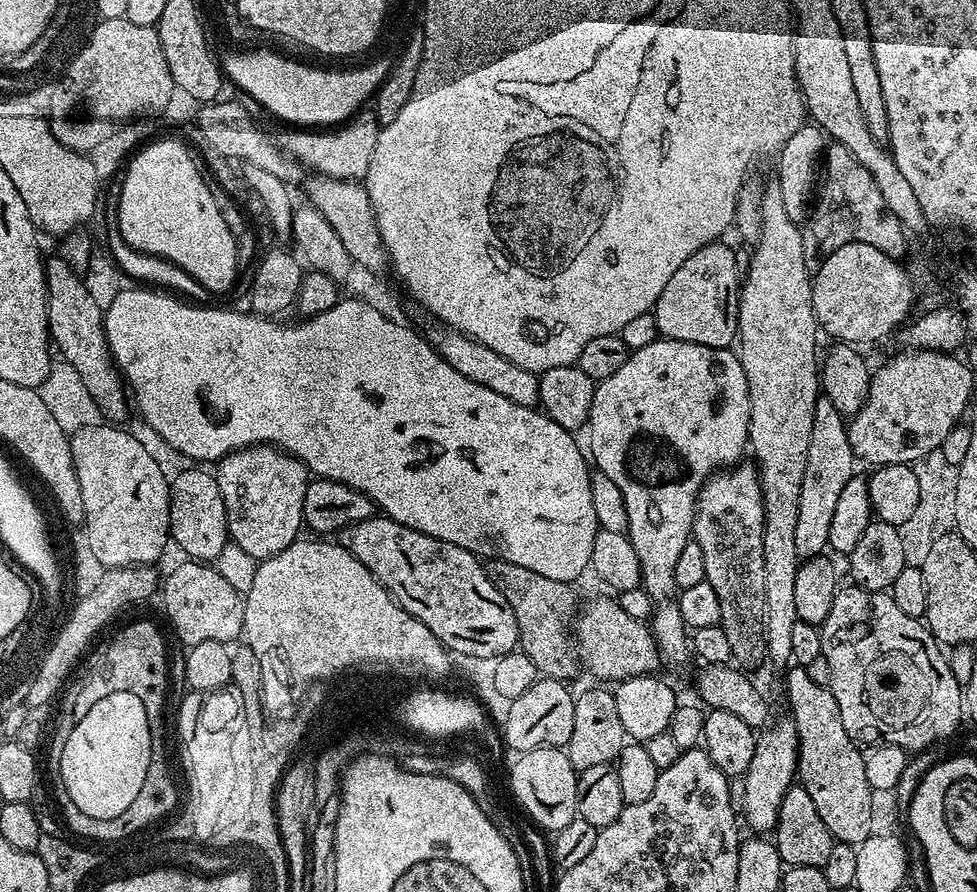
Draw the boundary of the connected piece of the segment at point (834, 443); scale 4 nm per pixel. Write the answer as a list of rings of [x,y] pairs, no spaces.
[[[823,396],[817,400],[814,410],[814,426],[810,430],[810,450],[806,454],[806,474],[802,478],[798,498],[798,526],[794,526],[794,546],[802,558],[819,556],[828,548],[830,521],[846,482],[854,474],[854,457],[848,441],[845,417]]]

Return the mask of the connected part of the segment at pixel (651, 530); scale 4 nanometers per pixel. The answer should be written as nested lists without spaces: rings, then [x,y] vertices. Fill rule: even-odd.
[[[658,338],[650,342],[650,346],[642,346],[642,350],[629,351],[628,360],[622,362],[622,367],[610,374],[610,378],[599,381],[594,390],[594,402],[586,425],[587,447],[594,464],[596,459],[598,471],[622,490],[628,519],[626,535],[642,566],[642,586],[652,599],[650,627],[665,665],[684,664],[694,656],[690,629],[682,622],[682,614],[676,605],[678,589],[674,582],[674,565],[682,555],[682,546],[692,540],[696,500],[712,473],[735,465],[743,457],[740,456],[743,452],[745,455],[749,447],[750,422],[746,373],[740,365],[739,355],[731,347],[715,348],[698,342]]]

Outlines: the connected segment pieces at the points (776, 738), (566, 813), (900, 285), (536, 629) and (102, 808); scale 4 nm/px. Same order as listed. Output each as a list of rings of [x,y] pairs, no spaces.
[[[788,718],[775,720],[773,719],[757,735],[754,758],[750,758],[750,766],[742,777],[746,782],[742,820],[743,823],[745,820],[756,834],[768,834],[775,829],[782,798],[786,798],[786,794],[794,786],[798,776],[800,743],[796,737],[796,725]]]
[[[563,747],[535,748],[529,752],[515,757],[516,765],[512,768],[512,792],[516,800],[528,811],[528,816],[533,825],[555,834],[562,830],[571,820],[577,819],[576,814],[576,777],[575,766],[570,762],[567,751]]]
[[[847,244],[834,254],[830,254],[821,260],[819,268],[815,269],[811,277],[813,314],[816,316],[819,327],[824,328],[836,342],[843,342],[853,346],[868,344],[871,340],[880,340],[897,331],[909,319],[910,314],[905,312],[904,304],[913,304],[904,300],[904,280],[900,280],[899,259],[882,254],[874,246],[865,244]]]
[[[489,559],[486,567],[494,586],[498,586],[498,594],[502,594],[502,598],[510,602],[510,610],[514,610],[514,618],[520,631],[519,651],[524,652],[530,662],[534,662],[541,677],[561,682],[571,681],[576,668],[578,672],[574,636],[570,631],[578,611],[576,596],[572,593],[573,585],[554,578],[542,578],[542,574],[526,570],[526,566],[518,566],[505,560]]]
[[[115,692],[104,696],[86,714],[82,714],[70,734],[59,745],[60,748],[60,780],[64,783],[63,795],[69,796],[78,806],[82,814],[90,814],[90,818],[103,820],[122,814],[126,806],[138,794],[140,784],[146,782],[146,770],[152,761],[152,739],[150,738],[150,722],[146,722],[146,709],[142,702],[134,698],[134,694]]]

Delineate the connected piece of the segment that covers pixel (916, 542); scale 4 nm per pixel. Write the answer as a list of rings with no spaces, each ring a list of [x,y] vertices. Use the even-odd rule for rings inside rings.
[[[939,452],[922,455],[912,464],[915,477],[918,478],[919,502],[909,522],[898,526],[902,540],[902,552],[905,565],[909,568],[924,566],[931,547],[938,538],[952,532],[956,526],[958,502],[959,465],[947,462]]]

